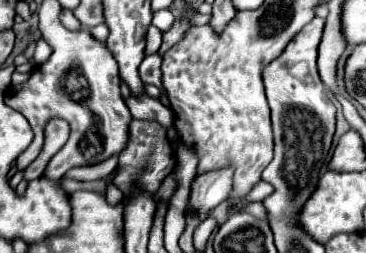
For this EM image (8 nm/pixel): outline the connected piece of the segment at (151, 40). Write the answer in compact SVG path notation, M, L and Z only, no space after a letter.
M149 26L146 34L146 54L156 54L162 44L162 32L154 26Z

